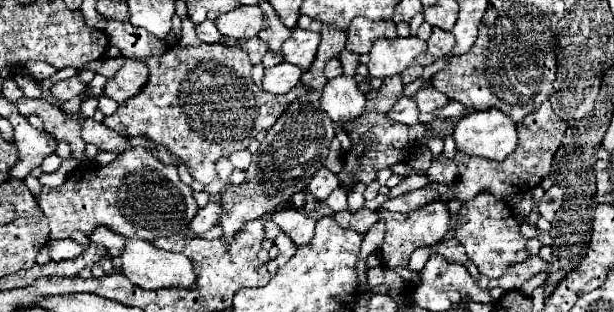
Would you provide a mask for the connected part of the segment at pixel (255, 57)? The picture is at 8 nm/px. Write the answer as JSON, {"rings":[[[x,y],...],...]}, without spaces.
{"rings":[[[252,37],[252,39],[246,39],[246,41],[228,41],[226,45],[238,45],[240,49],[244,49],[252,61],[252,65],[258,65],[262,61],[262,57],[266,55],[266,45],[264,41],[260,41],[258,37]]]}

